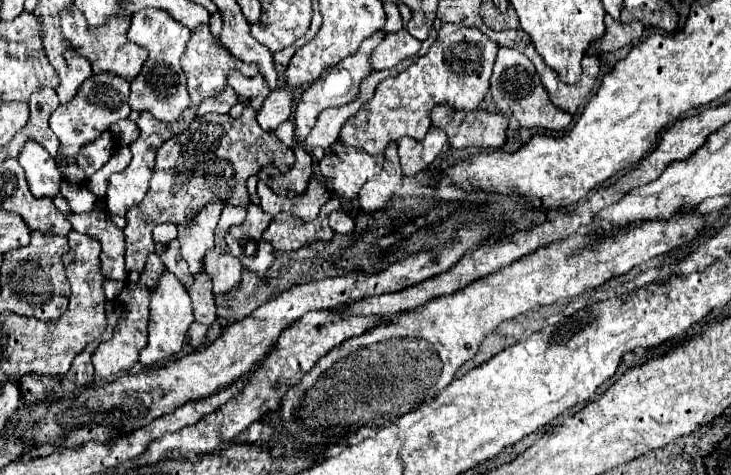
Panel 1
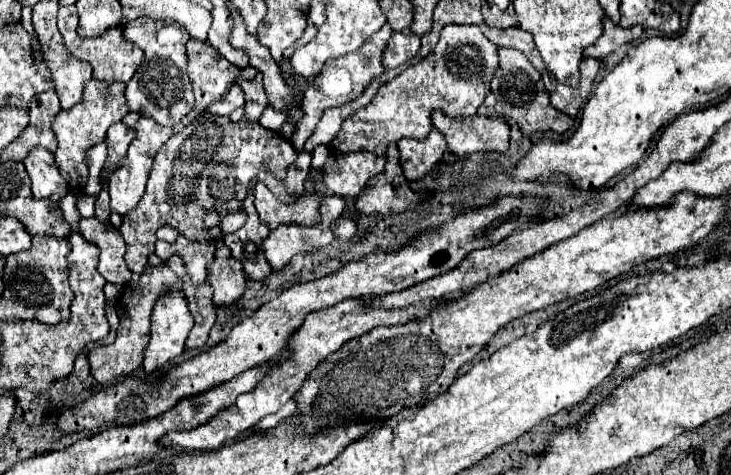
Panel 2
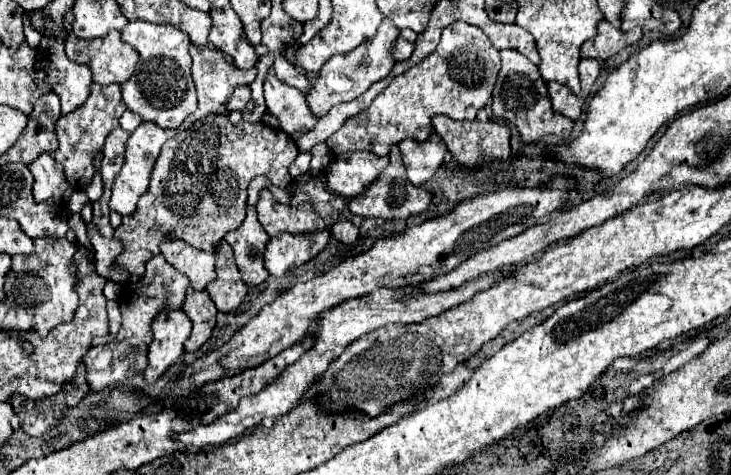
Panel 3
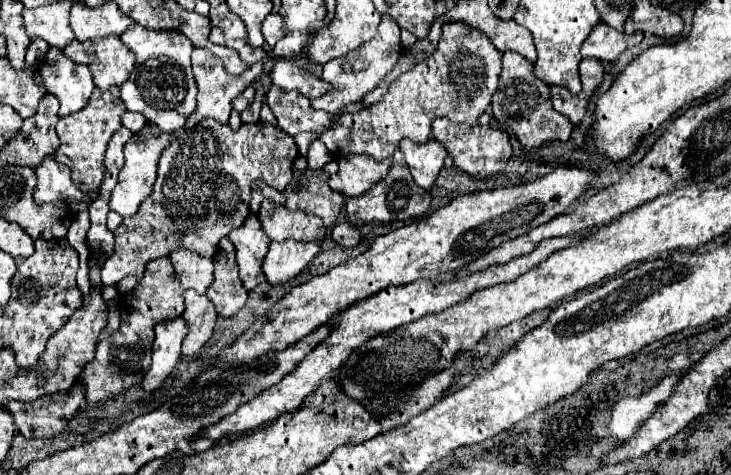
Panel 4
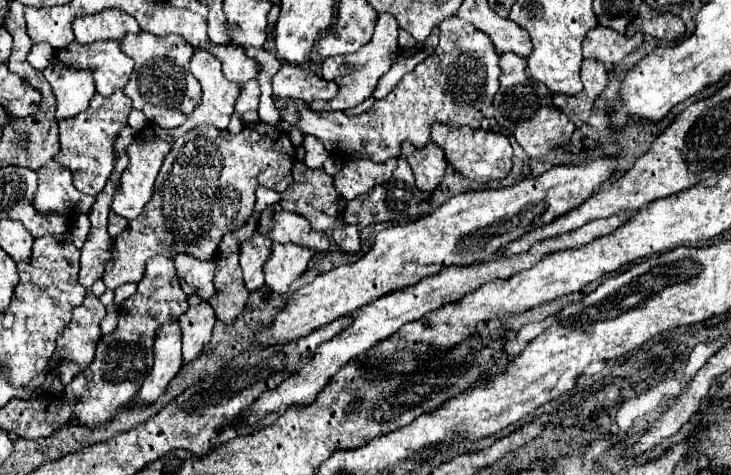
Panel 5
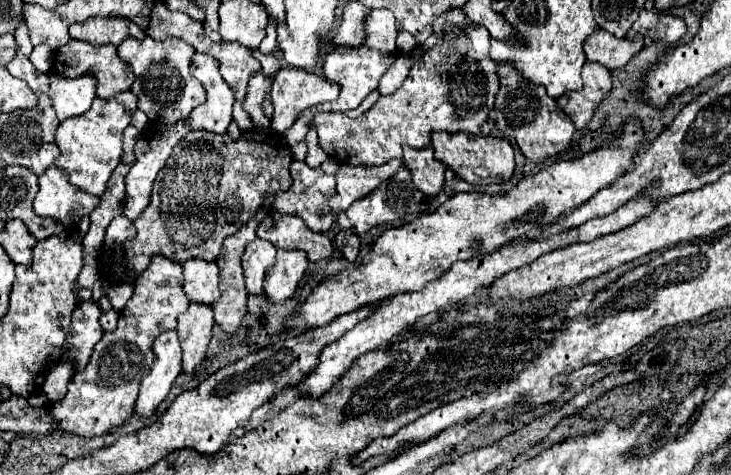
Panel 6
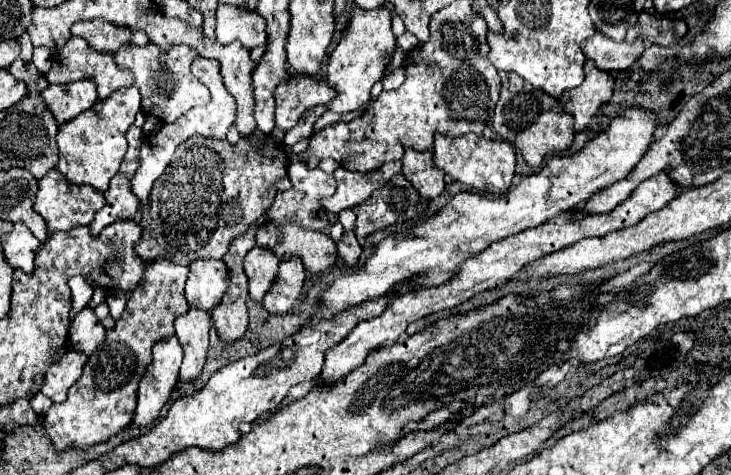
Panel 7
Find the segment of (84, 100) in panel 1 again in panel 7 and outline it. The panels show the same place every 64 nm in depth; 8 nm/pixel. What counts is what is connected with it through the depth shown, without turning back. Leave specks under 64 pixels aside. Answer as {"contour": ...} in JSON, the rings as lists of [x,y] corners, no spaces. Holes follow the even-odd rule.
{"contour":[[[130,86],[116,90],[106,100],[96,100],[96,104],[90,110],[78,114],[70,122],[64,122],[56,134],[56,142],[60,148],[60,160],[56,164],[56,170],[62,172],[72,184],[88,184],[100,192],[106,192],[108,182],[118,172],[124,152],[128,148],[126,130],[134,122],[138,110],[140,92],[134,86]]]}

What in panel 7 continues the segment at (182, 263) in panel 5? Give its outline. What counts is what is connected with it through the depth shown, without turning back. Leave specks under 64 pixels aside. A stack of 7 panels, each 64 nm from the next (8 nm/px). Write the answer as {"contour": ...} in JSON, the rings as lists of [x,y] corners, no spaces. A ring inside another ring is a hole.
{"contour":[[[194,260],[188,268],[186,300],[190,308],[212,310],[228,288],[228,268],[220,260]]]}

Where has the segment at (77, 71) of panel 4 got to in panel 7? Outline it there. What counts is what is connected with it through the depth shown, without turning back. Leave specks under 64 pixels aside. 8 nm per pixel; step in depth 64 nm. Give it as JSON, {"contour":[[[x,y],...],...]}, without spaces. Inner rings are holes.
{"contour":[[[76,80],[68,84],[50,84],[42,92],[42,98],[58,120],[58,124],[64,124],[76,114],[92,108],[92,104],[98,100],[98,94],[96,84],[92,84],[92,80]]]}

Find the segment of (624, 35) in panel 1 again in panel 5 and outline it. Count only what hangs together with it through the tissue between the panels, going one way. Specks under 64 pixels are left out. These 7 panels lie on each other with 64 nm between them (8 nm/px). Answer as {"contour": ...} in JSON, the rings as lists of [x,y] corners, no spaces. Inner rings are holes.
{"contour":[[[596,26],[584,38],[582,52],[584,58],[594,58],[604,62],[606,66],[612,66],[620,62],[624,56],[628,56],[640,44],[642,44],[642,34],[628,38],[618,32],[612,32],[612,28]]]}

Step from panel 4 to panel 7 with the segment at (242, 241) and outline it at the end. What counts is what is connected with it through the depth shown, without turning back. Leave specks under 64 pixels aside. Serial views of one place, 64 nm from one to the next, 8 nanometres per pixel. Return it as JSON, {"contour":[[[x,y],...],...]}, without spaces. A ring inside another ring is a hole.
{"contour":[[[254,246],[246,258],[244,258],[244,272],[248,276],[248,292],[250,298],[260,302],[268,288],[272,286],[272,280],[278,272],[278,262],[274,252],[264,246]]]}

